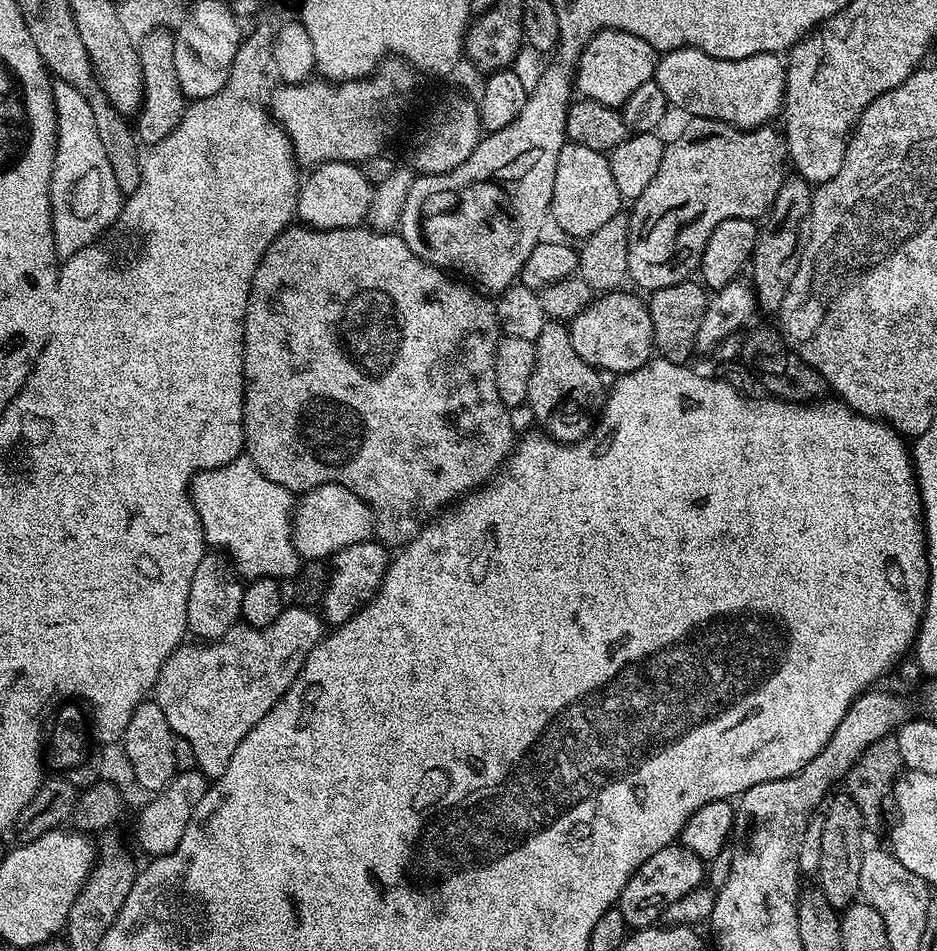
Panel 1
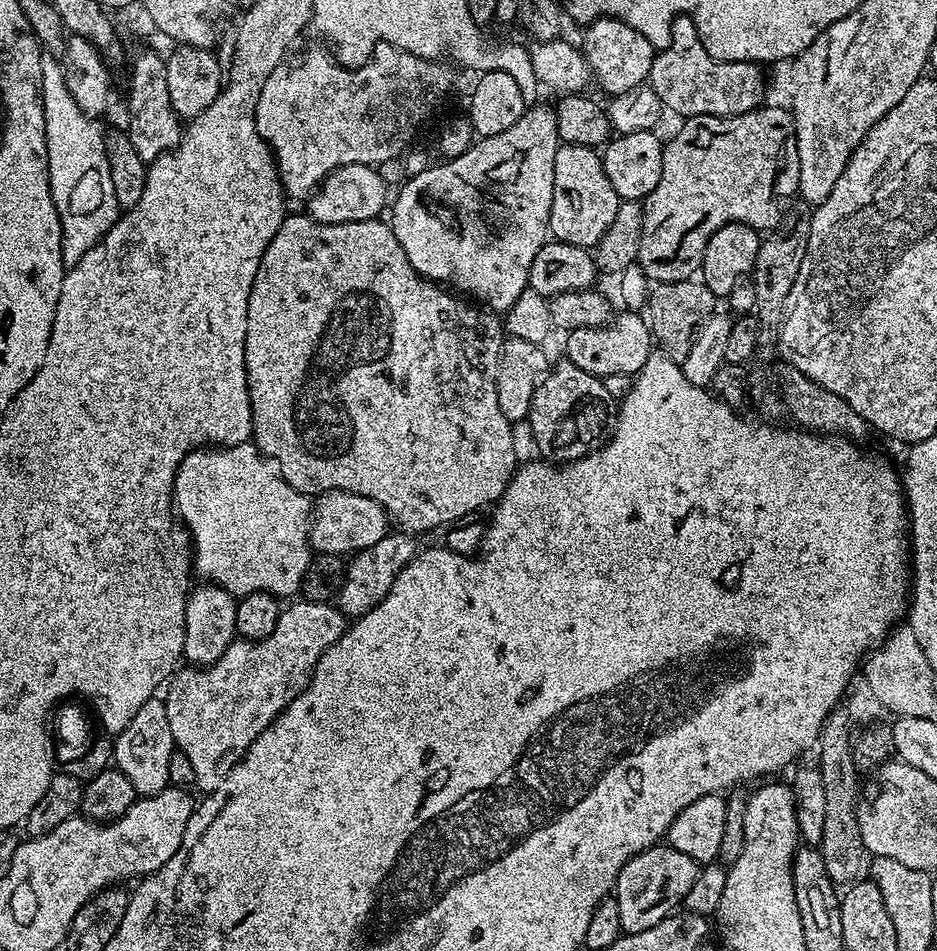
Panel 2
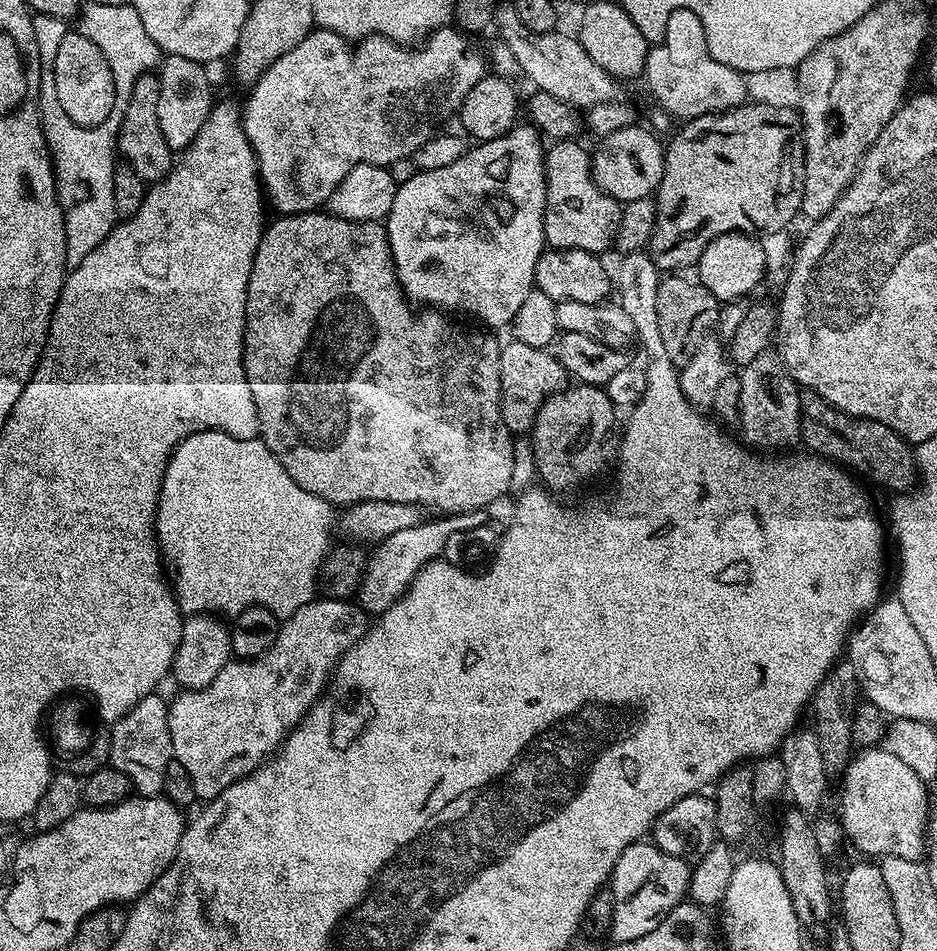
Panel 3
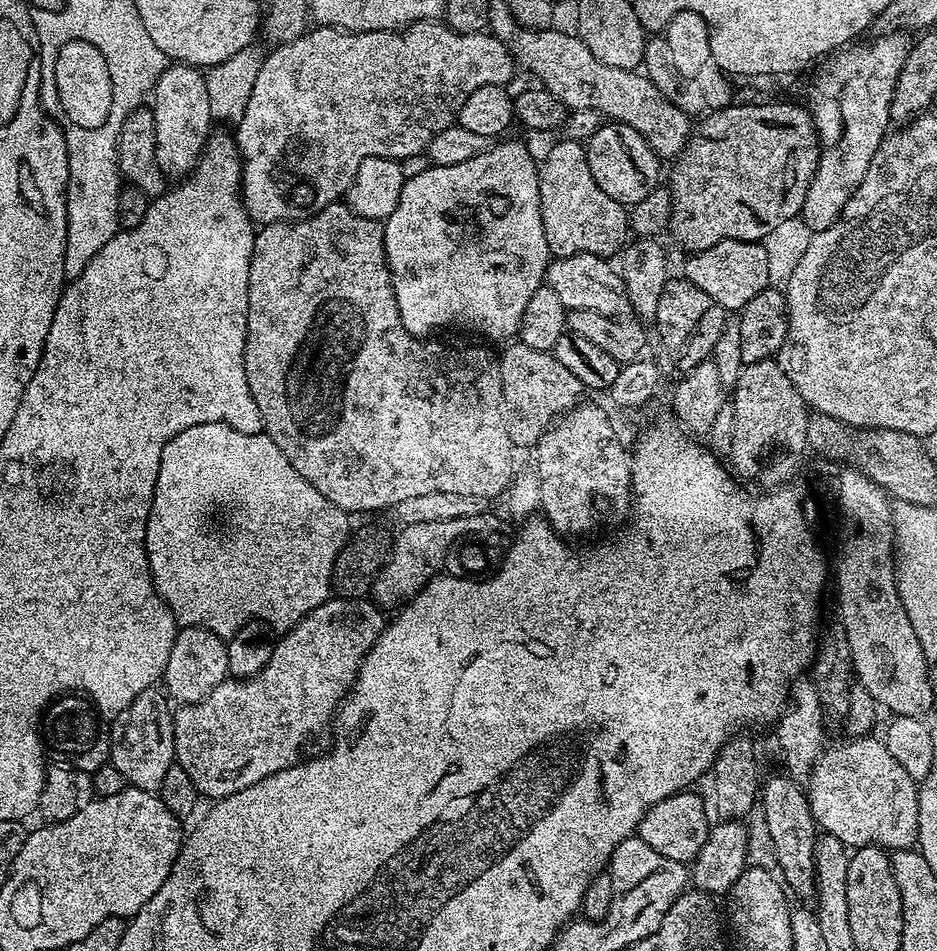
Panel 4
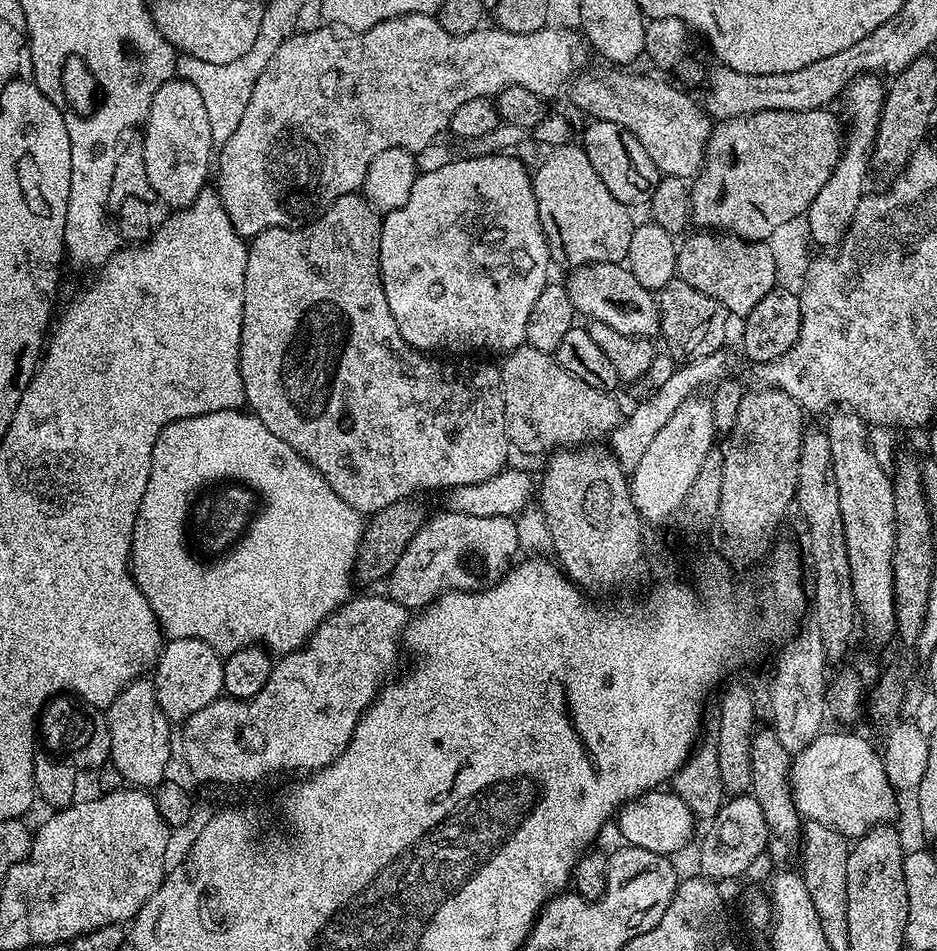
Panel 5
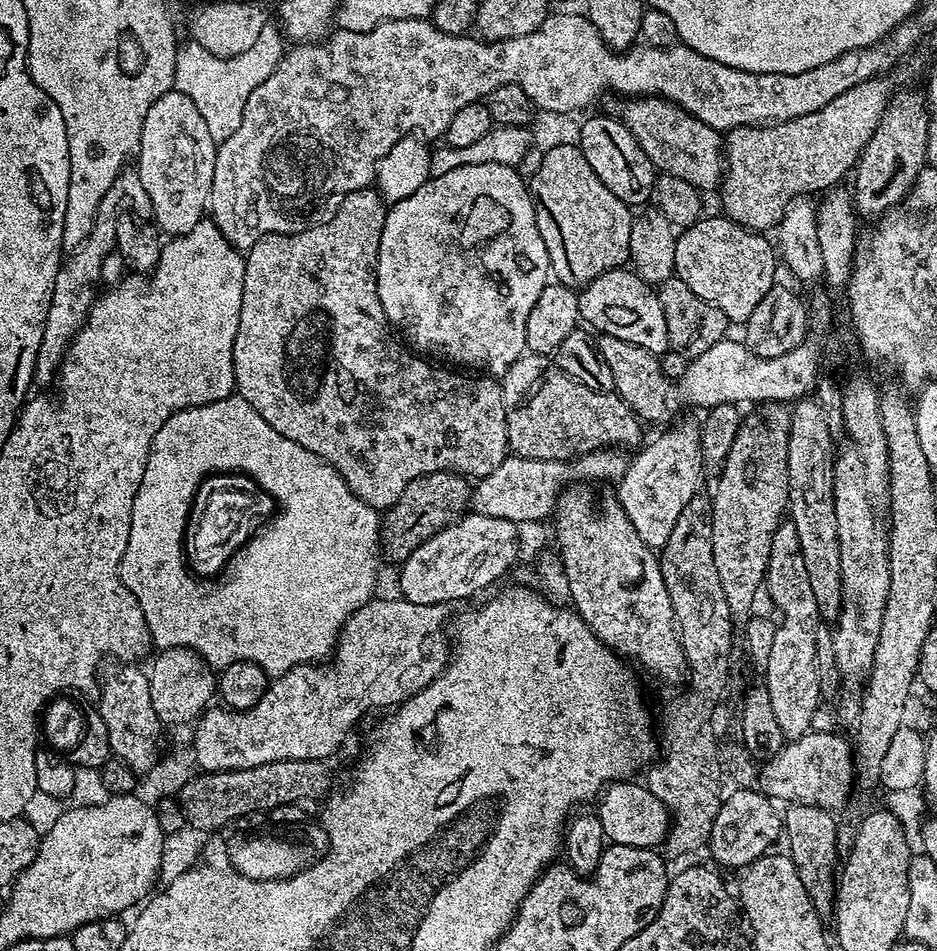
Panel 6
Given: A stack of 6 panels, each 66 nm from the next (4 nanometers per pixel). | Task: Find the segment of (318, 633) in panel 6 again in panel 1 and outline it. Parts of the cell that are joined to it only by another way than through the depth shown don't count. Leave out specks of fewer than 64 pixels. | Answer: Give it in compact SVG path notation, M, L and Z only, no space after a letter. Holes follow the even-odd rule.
M247 458L232 460L221 468L208 468L205 472L196 473L190 485L190 495L194 510L202 522L205 545L212 547L213 544L216 547L213 549L226 554L237 577L245 581L267 576L292 578L301 571L302 559L292 541L293 493L278 486L278 482L270 482L270 478L260 473L252 465L251 460Z

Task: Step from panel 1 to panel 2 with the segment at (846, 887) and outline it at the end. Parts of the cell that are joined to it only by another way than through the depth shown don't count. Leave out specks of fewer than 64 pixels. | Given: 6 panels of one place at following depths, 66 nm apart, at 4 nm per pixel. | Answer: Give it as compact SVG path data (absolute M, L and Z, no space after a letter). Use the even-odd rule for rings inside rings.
M844 706L833 708L832 713L824 720L818 741L818 749L820 748L818 767L822 774L822 791L826 794L826 823L822 826L822 838L818 847L822 854L822 862L826 866L826 874L837 886L855 884L866 872L866 853L856 817L858 769L852 753L853 739L852 720L848 717L847 710Z

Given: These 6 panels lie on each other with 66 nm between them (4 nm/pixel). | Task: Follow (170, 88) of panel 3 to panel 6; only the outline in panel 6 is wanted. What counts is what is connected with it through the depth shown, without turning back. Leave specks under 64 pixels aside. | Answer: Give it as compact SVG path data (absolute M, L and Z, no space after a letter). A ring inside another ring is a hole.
M175 90L167 92L146 110L134 168L142 178L146 194L150 194L150 212L161 233L172 238L184 236L205 219L212 199L217 147L218 142L210 138L202 114L198 114L198 106L194 106L186 94Z

